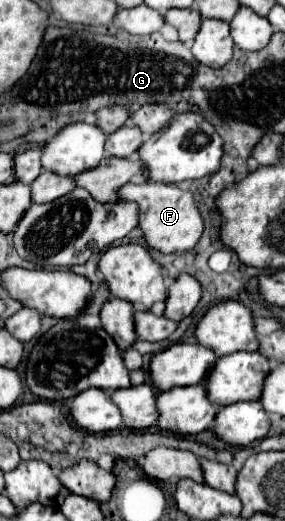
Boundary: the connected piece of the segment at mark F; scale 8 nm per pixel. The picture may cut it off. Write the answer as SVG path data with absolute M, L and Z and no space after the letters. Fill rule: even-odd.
M145 180L143 184L125 184L119 194L123 200L133 200L139 204L139 210L141 210L139 226L143 228L145 240L151 248L157 248L163 254L189 252L201 240L203 216L191 192L183 192L173 184Z

